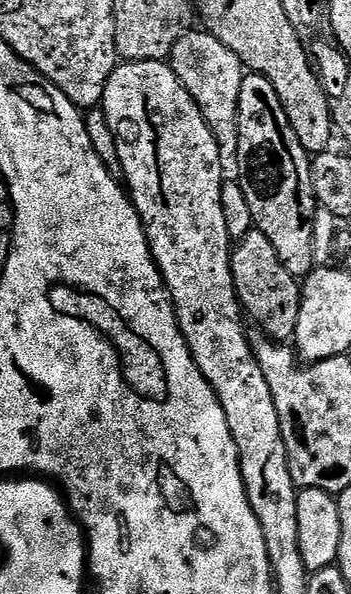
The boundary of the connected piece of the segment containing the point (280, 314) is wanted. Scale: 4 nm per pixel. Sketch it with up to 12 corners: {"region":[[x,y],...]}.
{"region":[[251,230],[232,248],[246,316],[292,340],[302,284],[275,245]]}

